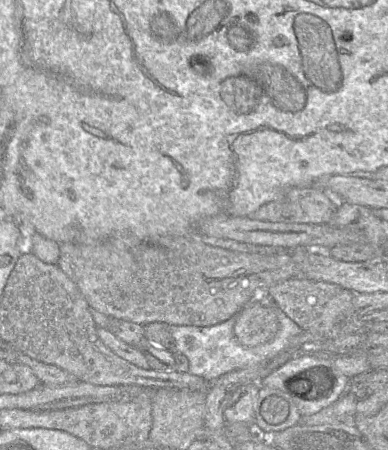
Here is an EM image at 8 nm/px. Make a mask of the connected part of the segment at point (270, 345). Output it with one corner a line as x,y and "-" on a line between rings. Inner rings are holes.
263,292
256,298
256,302
275,310
279,328
275,336
255,347
242,346
233,333
236,316
212,326
168,325
168,329
175,340
176,351
184,354
189,360
189,373
202,377
207,382
213,382
225,373
254,366
260,362
271,359
284,349
288,341
303,331
280,308
272,297

